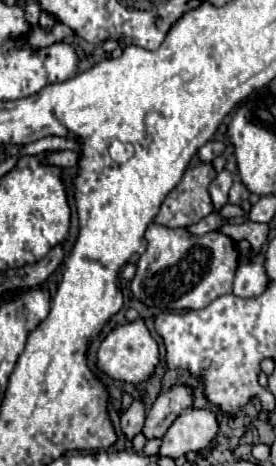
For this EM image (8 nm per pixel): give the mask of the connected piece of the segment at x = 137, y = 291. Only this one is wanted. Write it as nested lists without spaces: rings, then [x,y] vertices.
[[[150,224],[146,230],[146,252],[138,260],[136,276],[132,280],[132,294],[146,306],[160,310],[174,308],[204,308],[218,296],[232,292],[232,280],[238,266],[238,250],[232,238],[222,232],[208,232],[204,236],[188,236],[186,228],[166,228]]]

